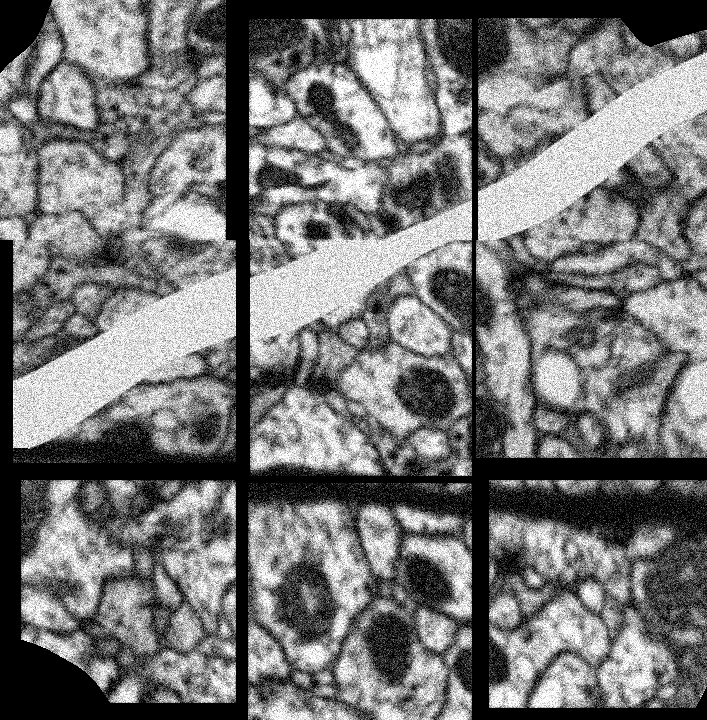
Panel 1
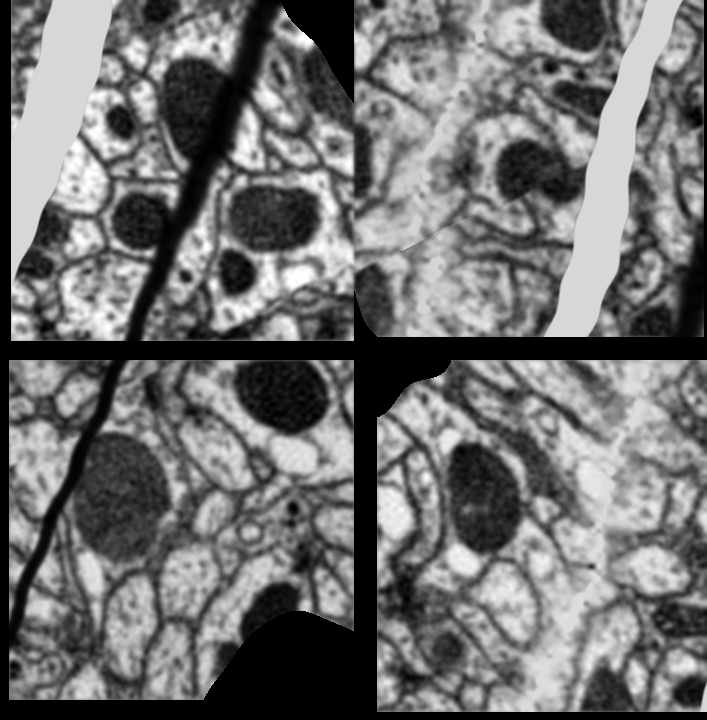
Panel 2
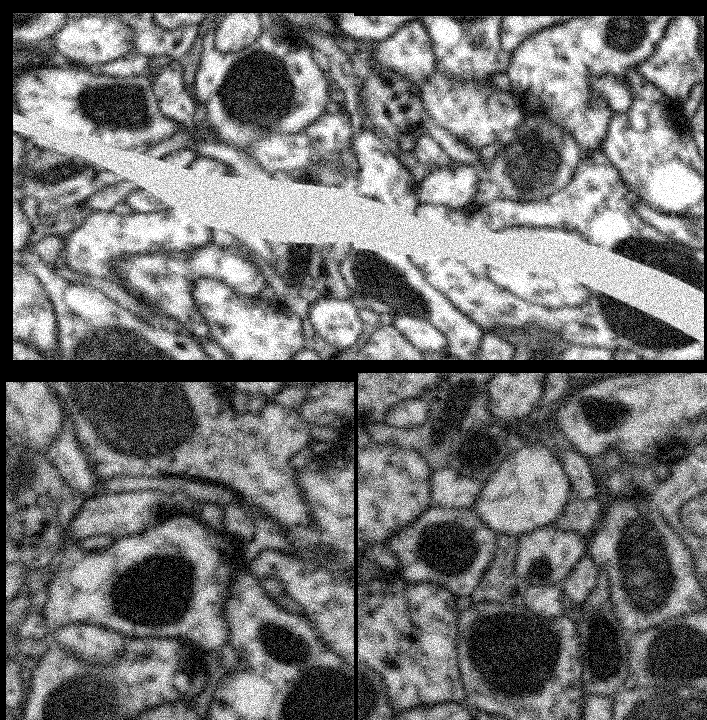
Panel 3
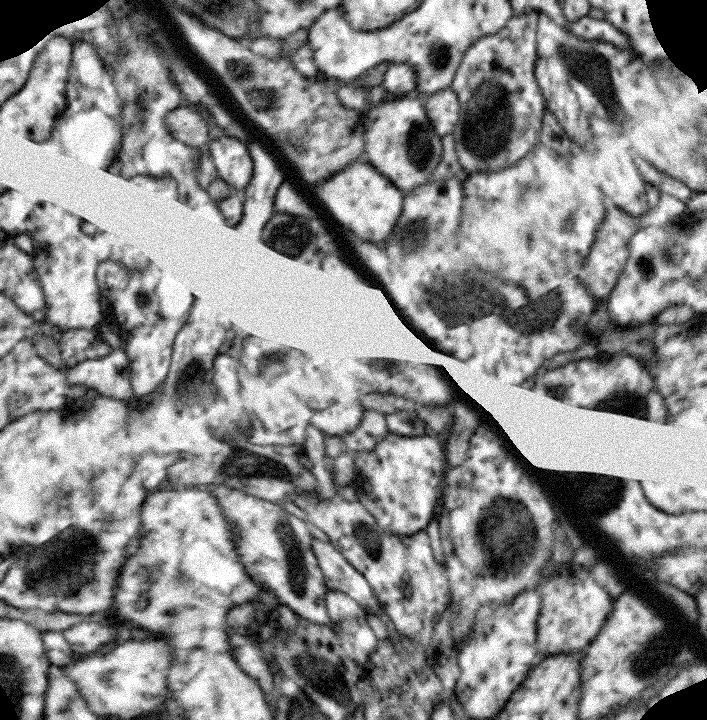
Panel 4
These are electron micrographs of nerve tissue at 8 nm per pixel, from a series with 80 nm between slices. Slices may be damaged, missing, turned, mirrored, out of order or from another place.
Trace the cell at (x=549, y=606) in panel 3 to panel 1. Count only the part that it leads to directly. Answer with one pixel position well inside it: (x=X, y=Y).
(x=437, y=632)

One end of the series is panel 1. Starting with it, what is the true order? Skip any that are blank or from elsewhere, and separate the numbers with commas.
1, 4, 2, 3

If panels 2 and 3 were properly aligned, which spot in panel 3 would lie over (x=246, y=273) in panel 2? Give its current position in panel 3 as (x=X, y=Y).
(x=282, y=657)

